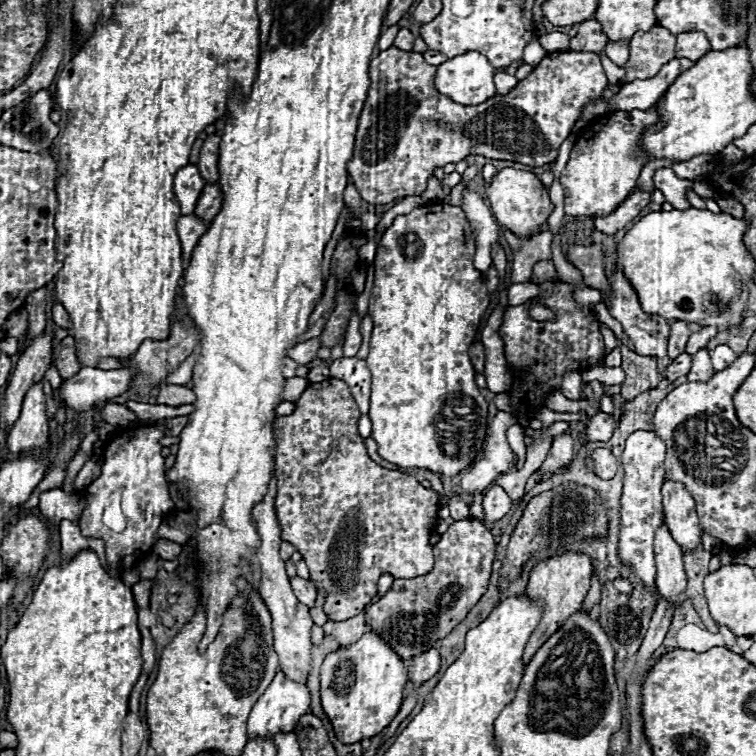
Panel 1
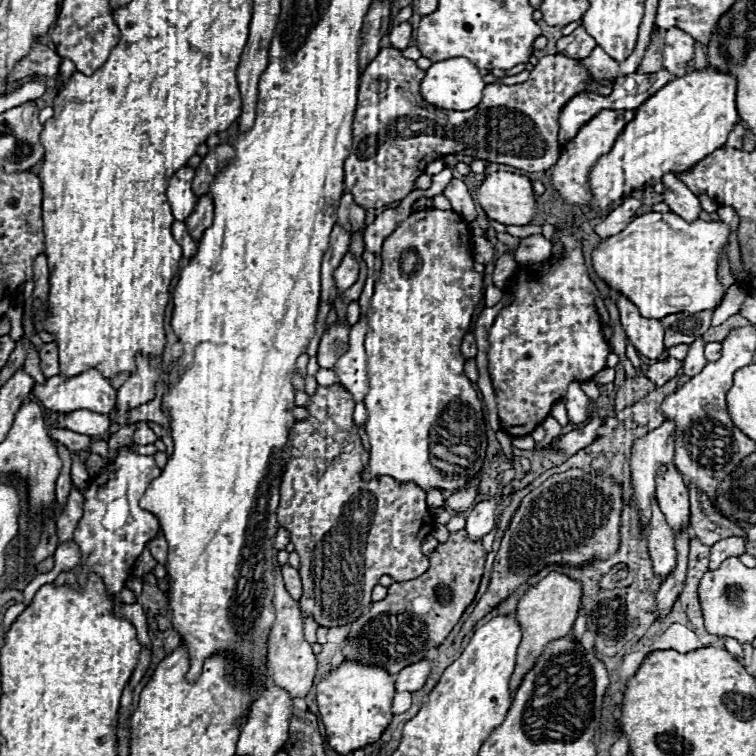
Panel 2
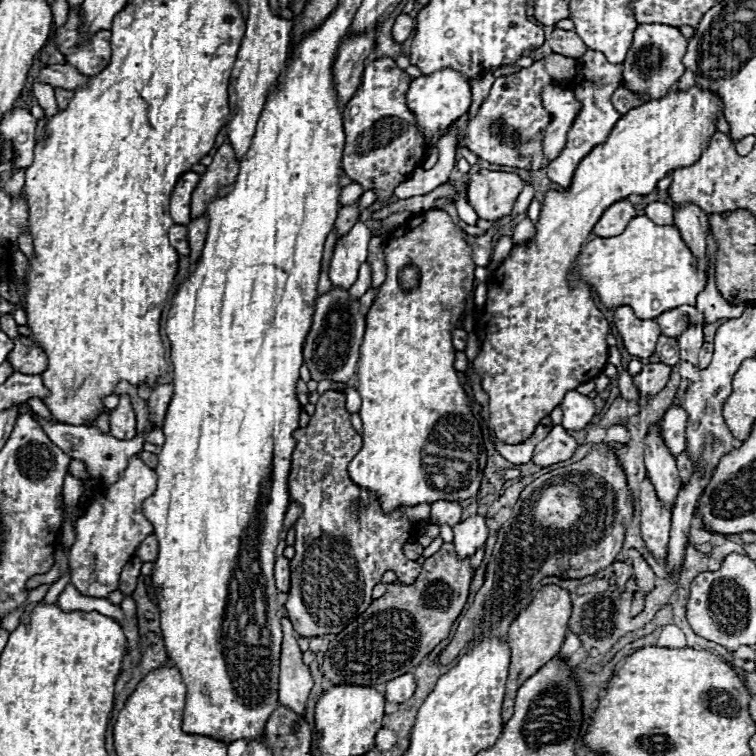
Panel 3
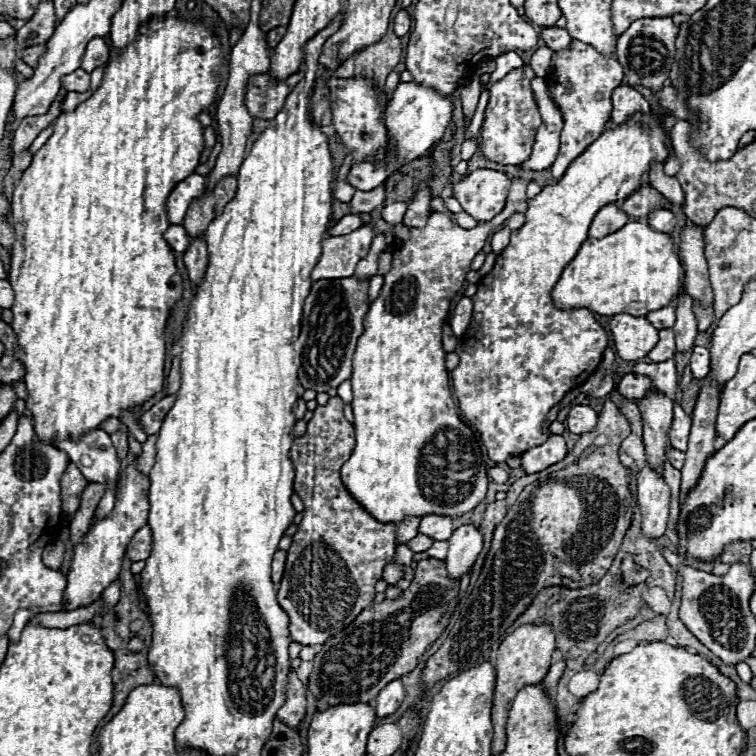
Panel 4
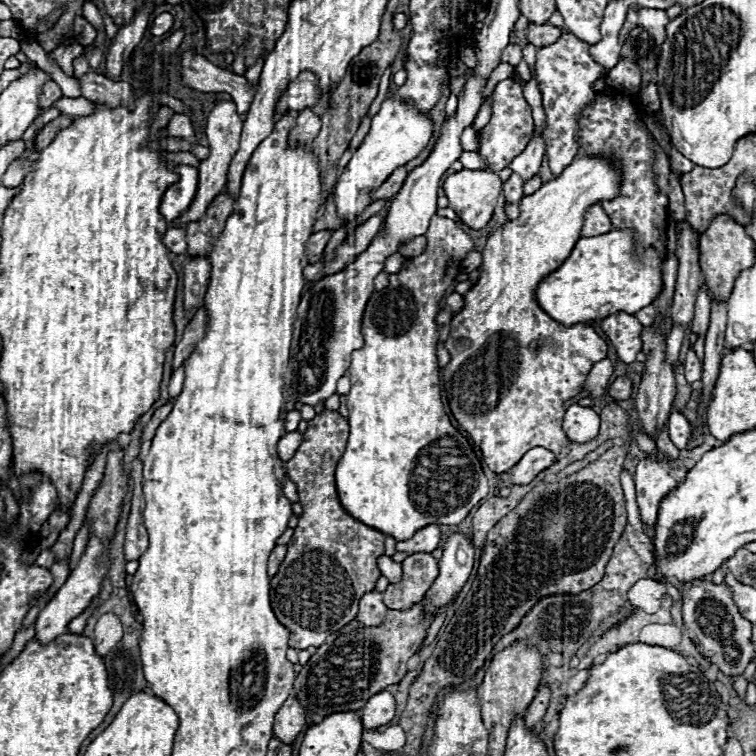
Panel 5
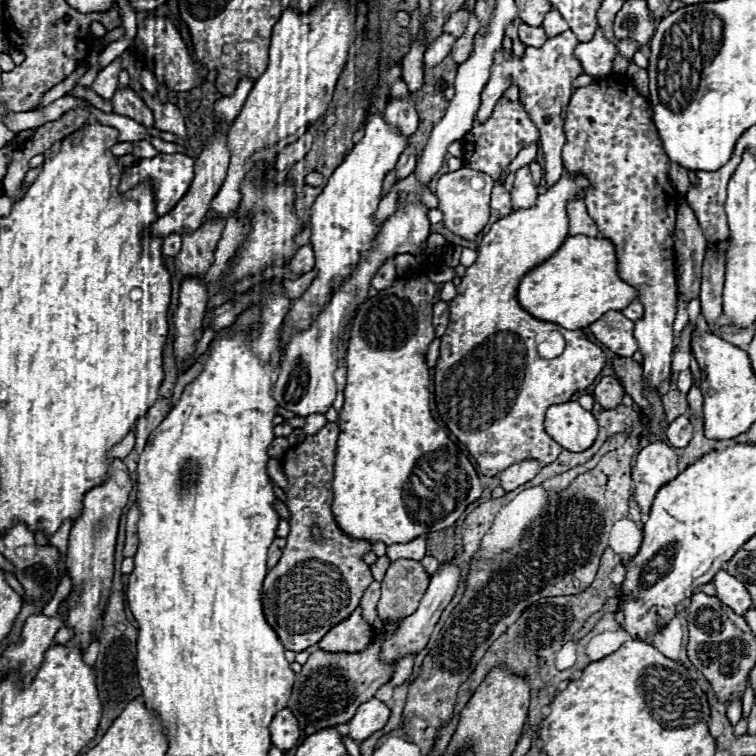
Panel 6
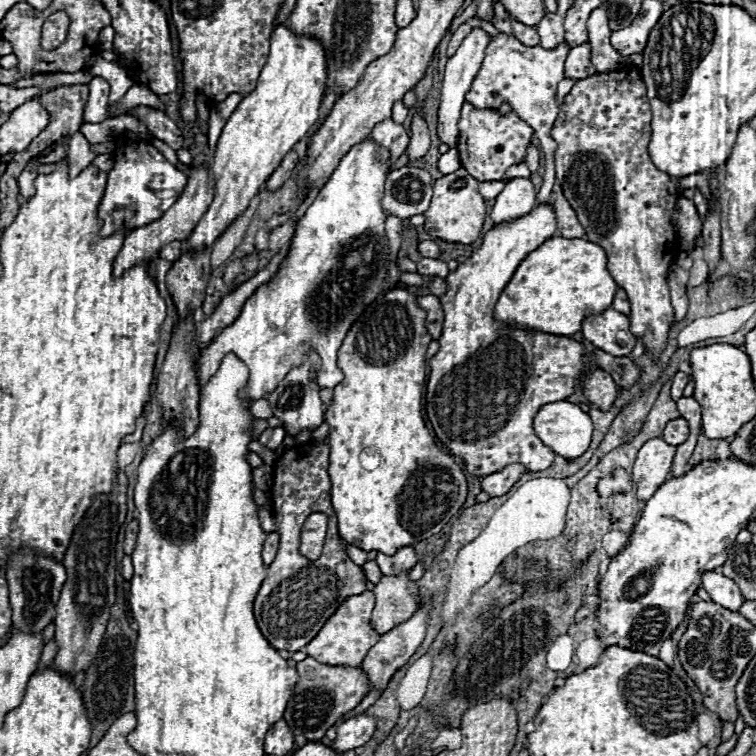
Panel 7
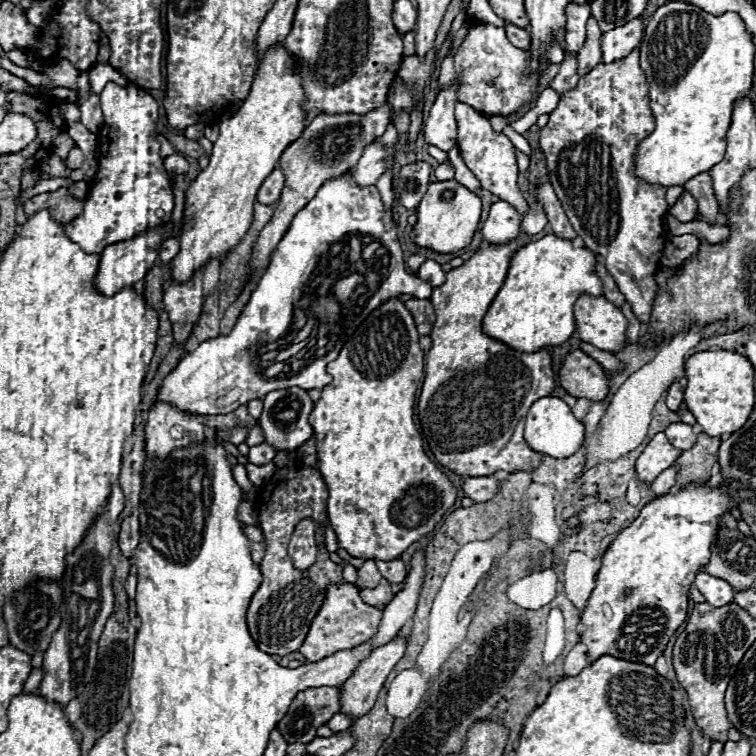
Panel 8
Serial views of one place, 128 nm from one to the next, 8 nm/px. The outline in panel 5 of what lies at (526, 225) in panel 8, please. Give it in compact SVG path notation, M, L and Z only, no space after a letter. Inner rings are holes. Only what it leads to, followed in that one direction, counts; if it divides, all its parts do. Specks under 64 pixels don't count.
M562 32L562 36L544 48L536 50L536 64L534 64L534 78L538 82L538 90L542 94L542 108L546 112L546 156L548 164L554 176L560 176L562 170L574 160L578 154L576 144L576 118L580 110L594 100L594 90L590 88L592 82L596 82L600 76L606 76L608 72L596 64L588 54L588 44L578 40L570 32ZM488 96L486 100L484 100L484 104L482 104L482 108L480 108L480 112L478 112L478 120L474 120L474 130L482 130L488 122L490 122L490 112L492 112L492 106L490 106L490 102L492 102L492 98Z

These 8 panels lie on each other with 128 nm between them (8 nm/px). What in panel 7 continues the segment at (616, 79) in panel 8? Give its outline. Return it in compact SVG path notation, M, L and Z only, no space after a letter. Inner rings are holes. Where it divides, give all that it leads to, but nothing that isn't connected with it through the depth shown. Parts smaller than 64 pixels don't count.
M622 66L614 72L596 72L578 80L570 94L566 94L558 118L550 130L556 142L554 150L554 170L556 180L570 206L574 208L578 222L582 224L586 238L594 244L602 244L608 256L608 270L616 284L626 290L630 300L630 330L634 336L644 340L648 352L658 356L668 340L668 330L674 322L674 310L670 306L670 294L666 284L666 272L678 254L676 232L672 228L672 212L678 200L676 186L672 194L672 180L668 174L660 172L650 156L650 102L646 98L646 86L642 82L640 70L634 66Z

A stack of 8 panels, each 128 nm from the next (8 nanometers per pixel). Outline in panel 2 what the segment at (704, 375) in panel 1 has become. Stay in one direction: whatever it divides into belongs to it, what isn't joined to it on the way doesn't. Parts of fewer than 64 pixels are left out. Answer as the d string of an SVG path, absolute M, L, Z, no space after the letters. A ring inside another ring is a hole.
M696 338L692 344L688 344L688 354L684 358L684 374L686 376L694 376L698 374L704 366L706 366L706 358L704 358L704 340Z

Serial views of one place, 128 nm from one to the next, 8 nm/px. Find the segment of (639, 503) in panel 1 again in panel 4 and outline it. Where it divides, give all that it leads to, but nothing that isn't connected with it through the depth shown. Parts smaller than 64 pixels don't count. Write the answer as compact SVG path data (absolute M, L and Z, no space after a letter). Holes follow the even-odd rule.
M672 358L664 360L662 364L638 364L634 366L634 373L650 376L658 390L674 398L678 389L678 376ZM674 402L674 420L672 420L668 438L670 438L670 444L680 452L686 452L686 442L688 442L688 434L690 434L690 422L692 422L690 414L686 414L678 406L678 402Z

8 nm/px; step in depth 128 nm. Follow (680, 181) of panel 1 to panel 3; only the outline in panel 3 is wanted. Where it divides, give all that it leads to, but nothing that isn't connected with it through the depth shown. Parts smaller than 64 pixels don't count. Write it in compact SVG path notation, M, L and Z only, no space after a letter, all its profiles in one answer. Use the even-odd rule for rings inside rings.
M694 204L678 206L674 210L676 228L680 230L686 246L696 258L696 270L706 272L708 254L706 254L706 232L708 232L708 216Z

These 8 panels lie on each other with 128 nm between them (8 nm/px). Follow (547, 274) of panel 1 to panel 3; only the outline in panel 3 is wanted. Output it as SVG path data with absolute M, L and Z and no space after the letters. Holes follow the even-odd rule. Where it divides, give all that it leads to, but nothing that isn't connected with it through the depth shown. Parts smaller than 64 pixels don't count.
M524 218L524 220L520 220L520 222L514 226L512 238L514 238L516 244L526 242L526 240L530 240L532 236L534 236L534 222L532 222L530 218Z

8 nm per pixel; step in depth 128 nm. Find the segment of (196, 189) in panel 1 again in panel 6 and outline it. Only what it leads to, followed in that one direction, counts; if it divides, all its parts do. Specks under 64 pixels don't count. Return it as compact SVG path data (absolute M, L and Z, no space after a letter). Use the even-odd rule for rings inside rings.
M156 154L154 158L140 158L136 164L126 168L126 172L122 174L118 192L128 192L130 188L134 188L142 182L150 182L152 190L154 190L154 200L156 200L156 214L164 216L186 194L192 178L194 178L194 160L190 156L184 156L184 154Z

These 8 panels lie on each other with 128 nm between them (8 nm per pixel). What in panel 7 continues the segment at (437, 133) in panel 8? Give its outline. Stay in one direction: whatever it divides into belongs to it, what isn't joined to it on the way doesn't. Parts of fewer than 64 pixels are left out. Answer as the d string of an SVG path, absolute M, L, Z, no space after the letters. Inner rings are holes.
M474 28L462 42L462 46L456 50L456 54L448 60L446 72L444 72L444 82L442 82L442 96L440 96L440 108L438 108L438 138L440 142L448 144L450 148L456 148L458 144L458 120L460 120L460 108L464 104L464 96L470 90L470 84L474 76L478 74L478 68L484 60L484 50L488 44L488 36L482 28Z

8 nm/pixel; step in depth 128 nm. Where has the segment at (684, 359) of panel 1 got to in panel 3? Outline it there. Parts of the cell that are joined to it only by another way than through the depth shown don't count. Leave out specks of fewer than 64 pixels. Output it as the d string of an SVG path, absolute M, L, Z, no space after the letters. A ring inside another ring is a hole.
M652 362L648 364L646 368L642 368L640 374L636 374L632 378L632 384L638 388L638 392L644 396L654 396L654 392L660 392L666 382L668 382L668 376L670 376L670 366L662 364L662 362Z

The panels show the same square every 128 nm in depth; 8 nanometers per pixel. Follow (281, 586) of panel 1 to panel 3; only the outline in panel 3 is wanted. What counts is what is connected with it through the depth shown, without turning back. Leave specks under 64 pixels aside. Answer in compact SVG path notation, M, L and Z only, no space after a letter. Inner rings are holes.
M282 618L282 656L280 656L280 676L278 676L278 702L292 712L302 714L310 688L312 676L308 666L302 662L302 652L296 644L296 632L288 618Z

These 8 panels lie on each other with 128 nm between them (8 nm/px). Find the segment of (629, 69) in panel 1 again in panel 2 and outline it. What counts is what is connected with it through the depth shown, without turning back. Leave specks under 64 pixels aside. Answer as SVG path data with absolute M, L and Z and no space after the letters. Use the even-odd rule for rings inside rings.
M654 30L652 40L650 40L650 44L648 44L646 52L644 52L644 58L642 58L640 66L638 66L638 72L650 74L650 72L658 72L658 68L662 68L660 66L660 42L662 42L660 34L658 34L658 30Z

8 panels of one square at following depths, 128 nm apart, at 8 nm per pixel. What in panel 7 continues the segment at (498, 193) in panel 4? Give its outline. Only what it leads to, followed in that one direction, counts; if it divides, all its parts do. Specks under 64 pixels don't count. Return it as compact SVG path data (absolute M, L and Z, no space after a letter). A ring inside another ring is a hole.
M464 168L456 170L454 174L438 178L434 182L434 194L424 216L426 216L424 228L430 236L440 238L444 242L472 244L474 240L478 240L486 218L486 204L478 192L478 180L474 180Z

